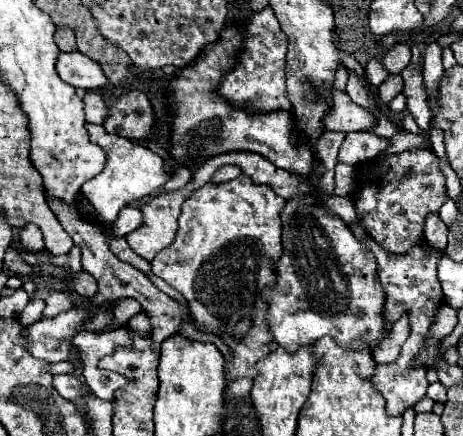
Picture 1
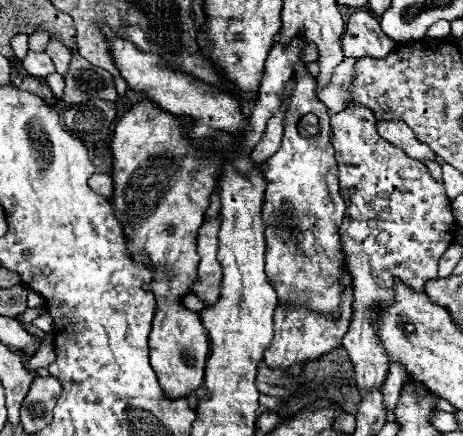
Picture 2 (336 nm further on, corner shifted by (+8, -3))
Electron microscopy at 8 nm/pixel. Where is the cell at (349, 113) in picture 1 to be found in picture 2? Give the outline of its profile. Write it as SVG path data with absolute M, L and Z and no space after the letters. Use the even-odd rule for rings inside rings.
M380 121L378 123L378 135L382 139L386 139L388 143L400 147L406 151L408 157L418 159L418 161L426 161L426 159L436 159L436 155L432 153L432 149L424 143L420 143L412 129L404 123L404 121Z

